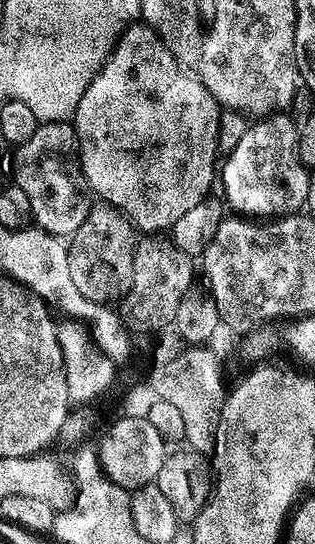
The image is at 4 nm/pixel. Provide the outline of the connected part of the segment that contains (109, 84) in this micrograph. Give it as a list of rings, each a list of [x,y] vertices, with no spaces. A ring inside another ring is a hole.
[[[140,20],[130,24],[87,92],[83,92],[83,100],[79,100],[79,108],[71,119],[77,128],[79,170],[88,189],[97,193],[100,201],[121,211],[138,231],[149,236],[172,231],[175,220],[210,197],[213,182],[215,186],[221,111],[211,92],[203,88],[192,70],[175,60],[151,27]]]

